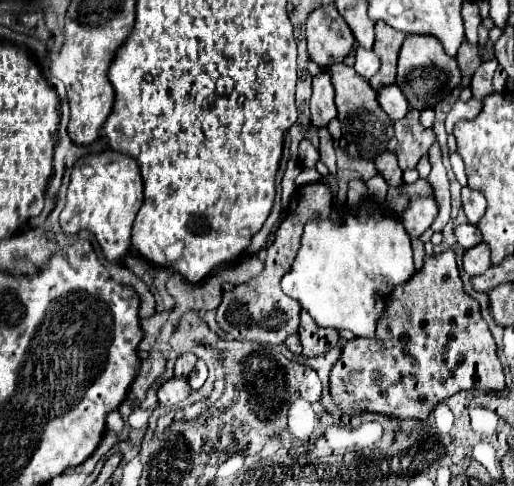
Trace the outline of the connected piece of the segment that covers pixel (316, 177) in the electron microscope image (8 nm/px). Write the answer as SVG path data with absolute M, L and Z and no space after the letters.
M304 167L302 173L296 177L296 185L302 185L302 183L316 183L320 181L320 173L316 169L308 169Z

